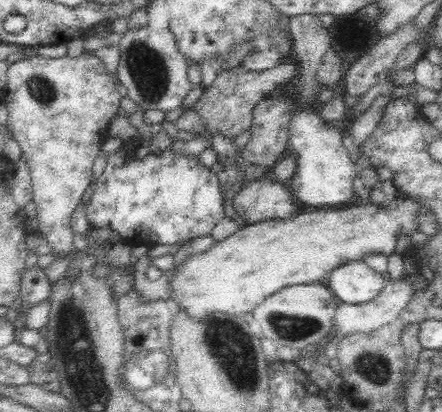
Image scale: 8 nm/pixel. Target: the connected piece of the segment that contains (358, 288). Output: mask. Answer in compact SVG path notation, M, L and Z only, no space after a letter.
M362 260L341 265L324 281L343 303L362 304L382 292L385 279Z

